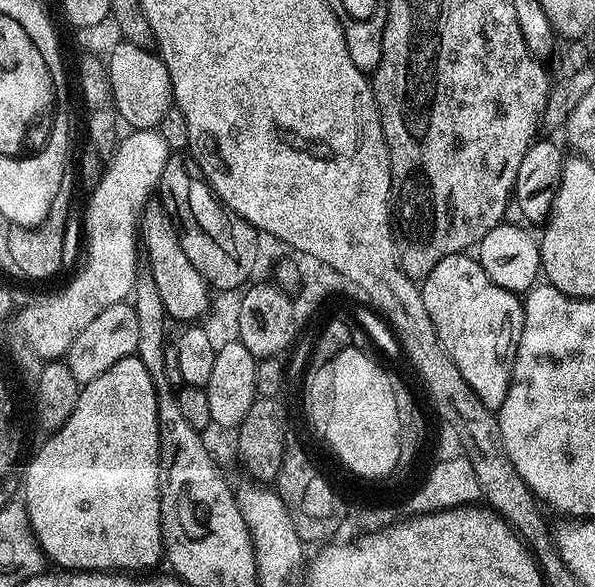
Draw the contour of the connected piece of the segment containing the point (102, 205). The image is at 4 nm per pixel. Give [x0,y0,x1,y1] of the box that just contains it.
[21,129,171,359]

